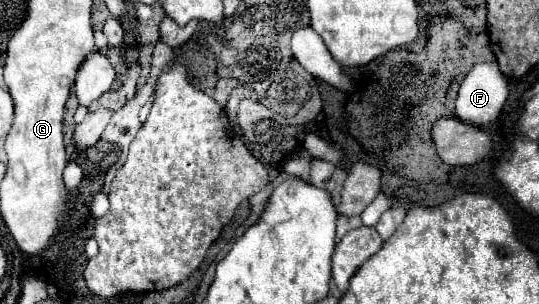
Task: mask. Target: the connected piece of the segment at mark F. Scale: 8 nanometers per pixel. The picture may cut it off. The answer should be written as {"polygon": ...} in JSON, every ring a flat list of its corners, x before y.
{"polygon":[[497,60,475,64,459,86,455,118,471,126,489,124,497,120,507,96,507,78,499,70]]}

